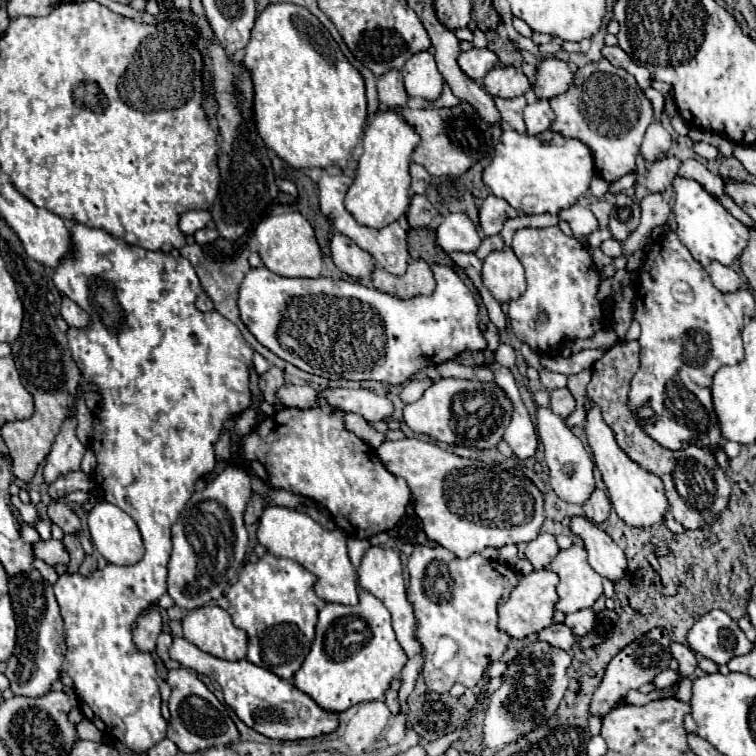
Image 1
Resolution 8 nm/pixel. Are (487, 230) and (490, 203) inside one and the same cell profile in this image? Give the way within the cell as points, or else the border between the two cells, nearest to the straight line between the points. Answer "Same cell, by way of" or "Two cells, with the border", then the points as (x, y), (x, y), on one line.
Same cell, by way of (486, 217)

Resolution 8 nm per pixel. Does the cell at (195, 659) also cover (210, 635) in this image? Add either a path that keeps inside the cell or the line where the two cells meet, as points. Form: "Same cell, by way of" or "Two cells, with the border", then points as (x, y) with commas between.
Two cells, with the border (184, 638), (202, 651), (218, 657), (218, 659), (224, 659), (224, 661), (234, 662), (246, 658)

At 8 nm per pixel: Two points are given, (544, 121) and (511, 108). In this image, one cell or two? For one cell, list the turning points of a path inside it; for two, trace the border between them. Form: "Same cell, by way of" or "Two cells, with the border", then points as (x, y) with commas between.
Two cells, with the border (527, 133), (527, 127), (524, 121), (523, 112), (524, 109), (527, 107), (528, 99)

